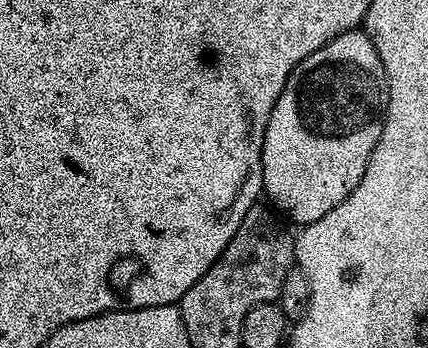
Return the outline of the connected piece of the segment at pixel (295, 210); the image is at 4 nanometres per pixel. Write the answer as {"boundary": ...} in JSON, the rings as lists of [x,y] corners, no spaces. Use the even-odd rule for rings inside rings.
{"boundary":[[[350,29],[348,33],[337,35],[325,43],[325,47],[313,51],[313,55],[309,55],[289,75],[265,127],[263,193],[268,197],[266,200],[288,222],[296,221],[299,227],[333,211],[333,207],[337,207],[337,203],[341,203],[341,199],[348,197],[353,187],[361,183],[361,175],[365,175],[371,153],[383,134],[383,115],[386,112],[385,67],[381,63],[381,55],[377,55],[377,47],[368,39],[366,32]]]}

